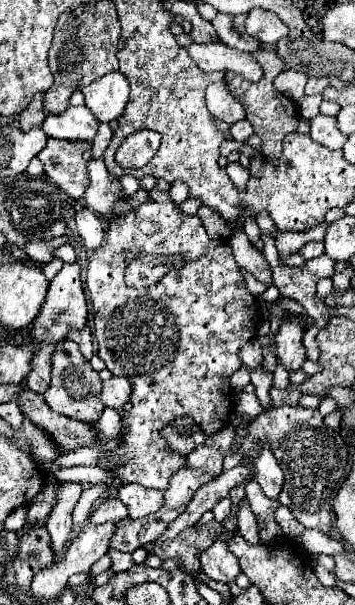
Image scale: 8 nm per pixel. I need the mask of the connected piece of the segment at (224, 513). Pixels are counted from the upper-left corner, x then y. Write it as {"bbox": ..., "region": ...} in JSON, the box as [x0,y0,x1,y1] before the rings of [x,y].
{"bbox":[213,498,231,522],"region":[[[223,498],[213,506],[213,514],[217,522],[225,522],[231,516],[231,498]]]}

